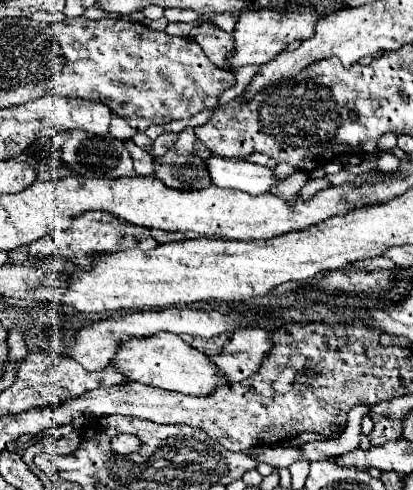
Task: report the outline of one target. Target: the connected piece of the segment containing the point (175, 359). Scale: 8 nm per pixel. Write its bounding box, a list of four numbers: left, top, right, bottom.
[110,333,224,395]

